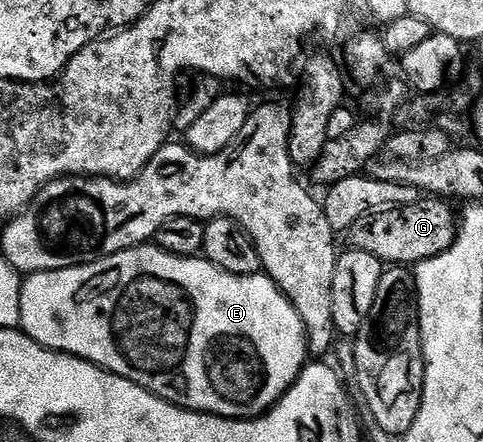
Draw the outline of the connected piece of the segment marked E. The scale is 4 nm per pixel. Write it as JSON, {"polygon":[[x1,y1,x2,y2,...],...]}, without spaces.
{"polygon":[[143,245,115,255,105,255,103,259,86,263,82,267,26,275,22,279,20,293,20,327,40,345,50,347,53,351,63,351,65,355,75,355,78,359,87,359,97,367,124,377,144,390,167,399,169,403,175,403,177,407,183,407,186,411,201,411,204,415,219,415,225,419,256,419,266,414,282,400,282,396,289,391,308,363,306,327,300,321,300,313,291,305,288,296,266,274,233,275,212,265,204,257,173,255,157,245]]}

